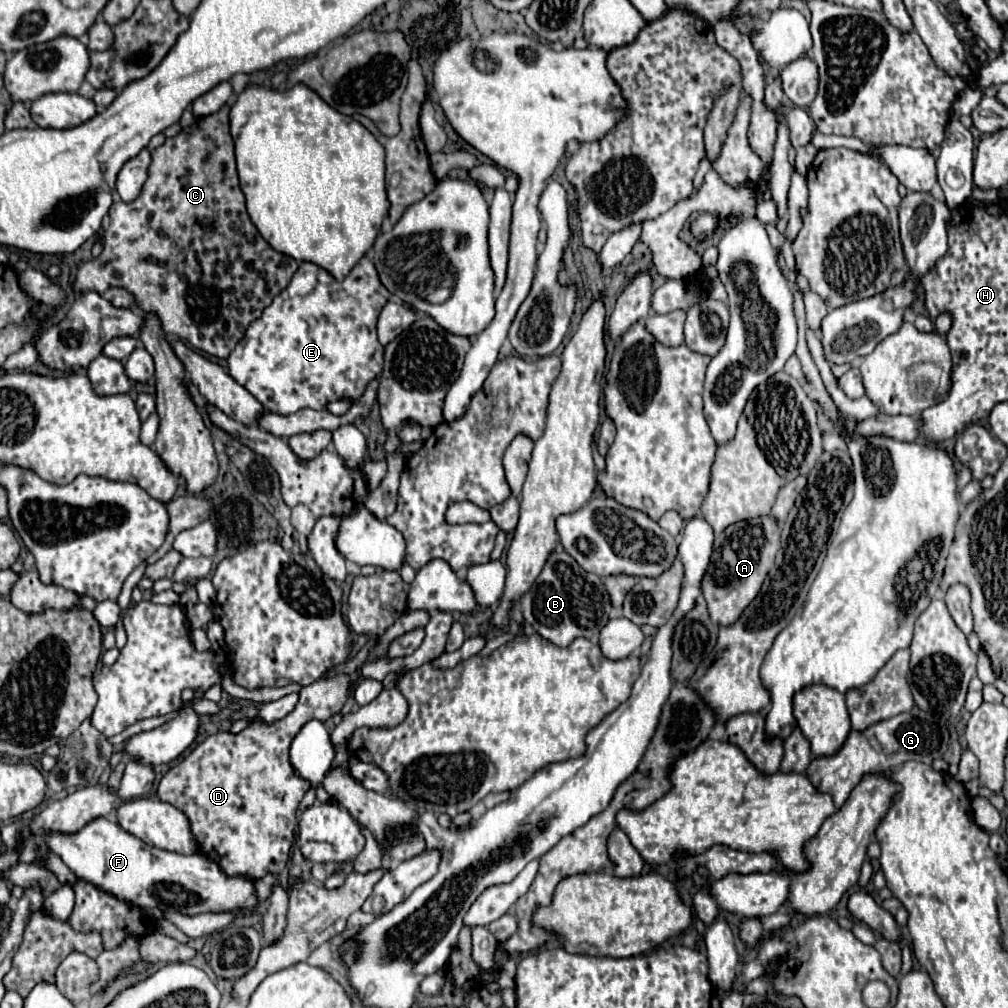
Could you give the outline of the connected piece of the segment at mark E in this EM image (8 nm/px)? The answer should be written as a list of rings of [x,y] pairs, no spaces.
[[[362,257],[344,281],[336,281],[328,271],[314,263],[300,263],[298,271],[290,279],[288,287],[274,297],[274,301],[262,311],[262,317],[256,319],[240,343],[228,357],[230,375],[246,387],[268,411],[278,415],[290,415],[298,409],[324,409],[330,401],[358,399],[366,383],[380,375],[384,347],[376,337],[376,319],[382,307],[388,303],[388,289],[380,283],[374,263],[368,257]]]

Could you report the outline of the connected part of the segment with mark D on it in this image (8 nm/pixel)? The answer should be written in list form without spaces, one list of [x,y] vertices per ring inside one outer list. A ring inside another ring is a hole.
[[[358,671],[350,675],[336,675],[330,679],[320,679],[304,687],[300,691],[300,701],[294,707],[294,711],[274,723],[252,719],[250,725],[240,733],[220,731],[216,735],[210,735],[204,743],[200,743],[188,757],[184,757],[176,767],[172,767],[162,777],[158,785],[158,793],[156,793],[158,799],[174,807],[180,807],[180,811],[188,817],[188,823],[200,847],[200,853],[208,857],[210,861],[218,863],[220,869],[228,877],[242,875],[248,879],[262,879],[266,873],[278,875],[286,867],[290,845],[294,839],[296,811],[298,811],[300,799],[310,789],[310,783],[298,777],[290,765],[290,759],[288,759],[290,743],[296,737],[296,733],[302,729],[302,725],[308,723],[310,719],[326,721],[330,715],[338,713],[350,693],[348,685],[356,677],[358,677]]]

